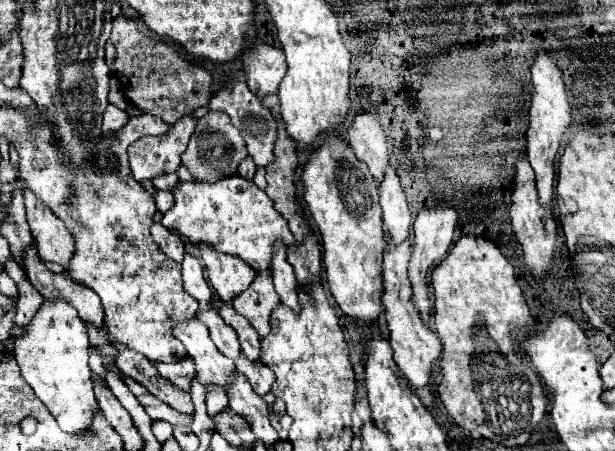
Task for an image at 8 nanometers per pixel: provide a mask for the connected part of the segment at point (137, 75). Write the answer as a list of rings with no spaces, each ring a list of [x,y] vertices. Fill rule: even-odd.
[[[116,16],[112,20],[110,44],[116,48],[112,76],[120,80],[126,100],[136,108],[144,110],[146,114],[162,118],[170,126],[184,114],[208,106],[210,102],[208,70],[186,60],[174,44],[158,42],[156,38],[142,34],[137,24],[136,20],[128,20],[124,16]],[[126,84],[130,90],[126,90]]]

